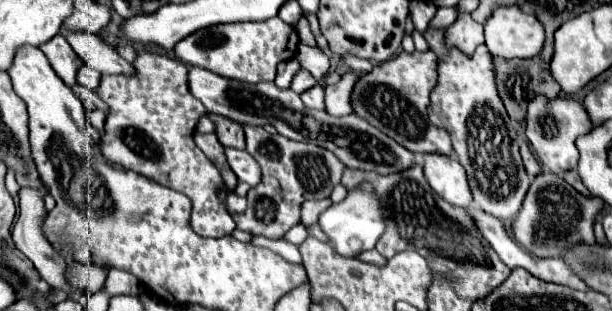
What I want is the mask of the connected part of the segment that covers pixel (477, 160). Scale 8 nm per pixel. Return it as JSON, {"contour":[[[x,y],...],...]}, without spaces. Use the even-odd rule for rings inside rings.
{"contour":[[[425,30],[423,36],[429,48],[439,56],[439,82],[431,92],[427,114],[437,128],[449,132],[453,150],[467,170],[475,204],[483,212],[509,222],[521,208],[529,188],[529,176],[519,154],[515,126],[511,124],[495,90],[491,52],[487,46],[479,46],[473,56],[467,56],[455,48],[447,50],[443,30]]]}

